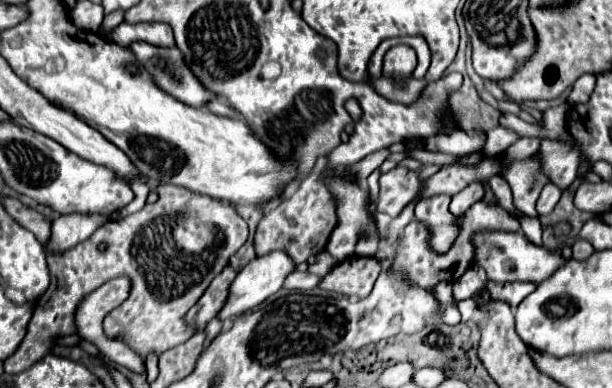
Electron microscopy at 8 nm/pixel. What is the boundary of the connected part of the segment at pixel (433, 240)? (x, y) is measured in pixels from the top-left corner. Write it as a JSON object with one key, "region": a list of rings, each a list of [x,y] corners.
{"region":[[[449,195],[425,197],[415,205],[415,219],[429,227],[429,249],[447,253],[459,234],[461,217],[449,211]]]}

